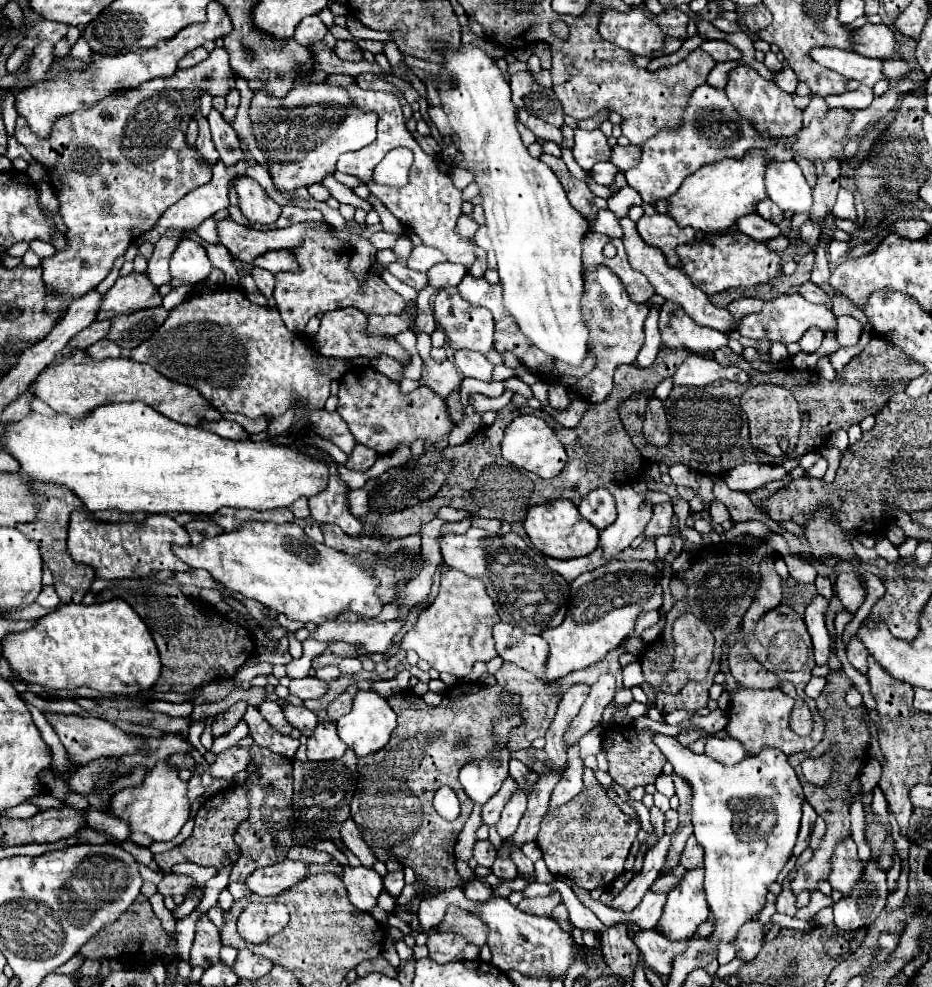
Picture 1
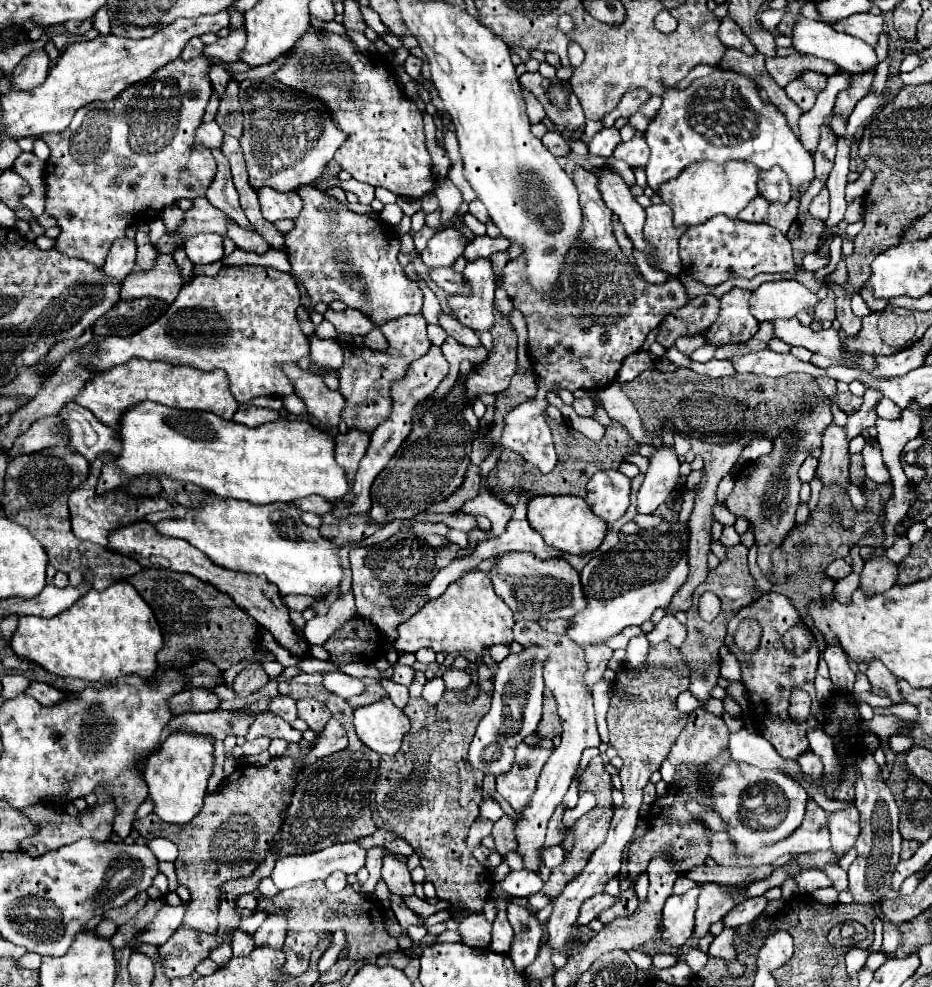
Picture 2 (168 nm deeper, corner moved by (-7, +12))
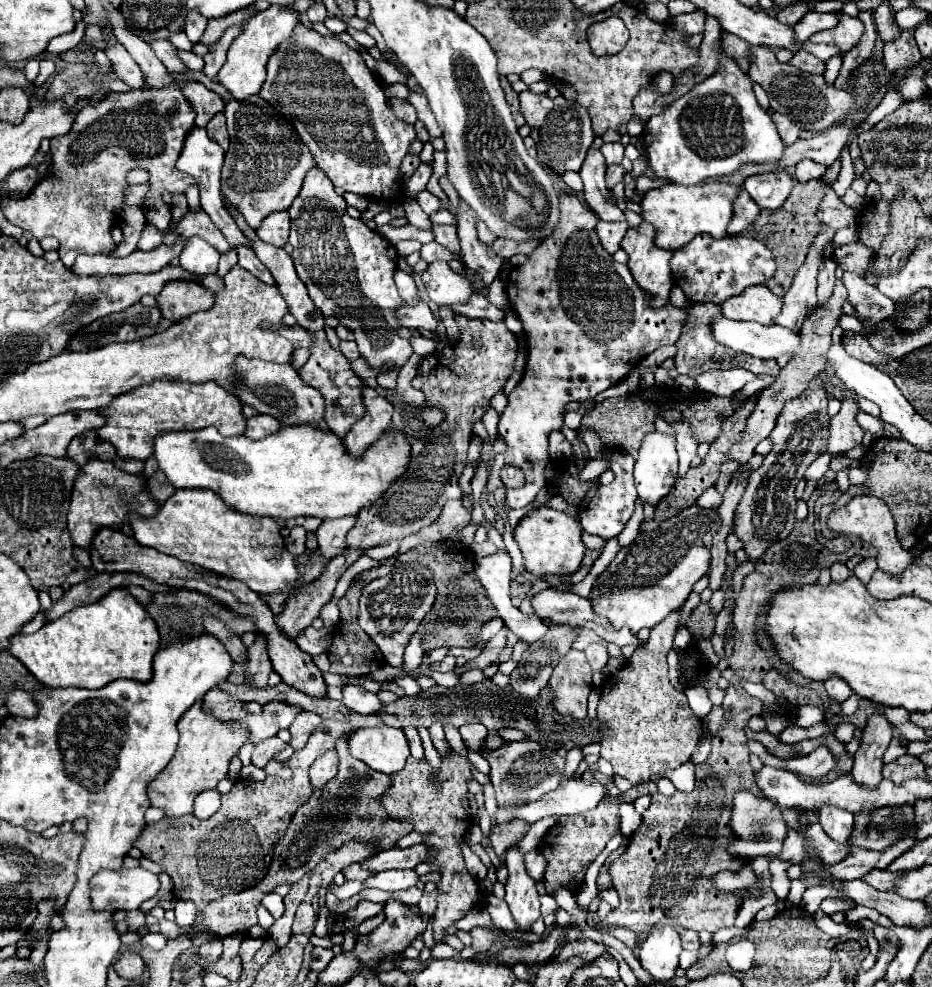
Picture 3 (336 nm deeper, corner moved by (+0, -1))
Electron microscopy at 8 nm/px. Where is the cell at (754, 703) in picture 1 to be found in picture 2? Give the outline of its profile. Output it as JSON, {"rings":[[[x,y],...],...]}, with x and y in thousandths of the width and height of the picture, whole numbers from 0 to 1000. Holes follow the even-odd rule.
{"rings":[[[822,601],[811,611],[794,617],[794,621],[781,631],[781,641],[785,641],[785,637],[790,637],[796,627],[809,627],[818,633],[815,656],[809,664],[805,664],[805,676],[803,674],[796,676],[796,692],[803,698],[803,704],[807,708],[815,745],[824,749],[839,767],[856,769],[856,765],[867,759],[865,739],[880,737],[880,733],[876,728],[867,728],[863,733],[850,730],[850,726],[845,724],[848,702],[850,698],[861,698],[873,710],[871,686],[876,684],[880,658],[869,637],[861,631],[858,621],[852,617],[848,607],[837,601]],[[867,678],[871,678],[871,682]]]}

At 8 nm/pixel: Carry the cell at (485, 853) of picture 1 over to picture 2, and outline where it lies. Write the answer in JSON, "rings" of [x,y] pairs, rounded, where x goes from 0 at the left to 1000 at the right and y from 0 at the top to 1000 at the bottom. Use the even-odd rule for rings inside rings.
{"rings":[[[539,826],[528,840],[528,848],[532,854],[532,860],[536,866],[543,866],[545,862],[552,862],[554,854],[552,854],[552,828],[549,826]]]}

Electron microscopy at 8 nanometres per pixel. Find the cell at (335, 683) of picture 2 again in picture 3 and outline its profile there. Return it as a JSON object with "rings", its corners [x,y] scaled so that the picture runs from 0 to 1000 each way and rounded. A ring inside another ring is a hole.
{"rings":[[[370,695],[366,711],[374,719],[385,721],[385,723],[400,723],[400,721],[405,721],[405,717],[409,717],[405,703],[398,703],[385,695]]]}

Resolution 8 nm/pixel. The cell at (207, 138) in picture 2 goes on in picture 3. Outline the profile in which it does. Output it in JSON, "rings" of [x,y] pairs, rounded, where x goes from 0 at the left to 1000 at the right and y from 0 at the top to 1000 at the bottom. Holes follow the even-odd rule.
{"rings":[[[207,130],[207,134],[203,134],[203,138],[198,140],[198,150],[194,152],[194,158],[190,162],[190,170],[194,174],[205,176],[211,184],[214,184],[214,195],[216,195],[216,211],[224,217],[224,221],[229,223],[229,227],[239,235],[239,239],[244,241],[244,245],[252,251],[254,247],[263,247],[269,251],[267,243],[261,239],[261,235],[254,231],[252,223],[246,219],[244,211],[237,205],[237,170],[239,170],[239,150],[233,148],[229,142],[224,142],[222,134],[218,130]]]}

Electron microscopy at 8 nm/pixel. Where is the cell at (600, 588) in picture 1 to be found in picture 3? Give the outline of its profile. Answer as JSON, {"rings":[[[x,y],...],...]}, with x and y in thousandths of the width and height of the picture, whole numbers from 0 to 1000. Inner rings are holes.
{"rings":[[[739,513],[705,537],[686,541],[675,553],[668,553],[658,569],[641,584],[632,602],[636,620],[649,624],[660,638],[673,634],[681,642],[688,636],[701,636],[718,620],[735,612],[744,592],[761,578],[765,539],[769,539],[765,517]]]}

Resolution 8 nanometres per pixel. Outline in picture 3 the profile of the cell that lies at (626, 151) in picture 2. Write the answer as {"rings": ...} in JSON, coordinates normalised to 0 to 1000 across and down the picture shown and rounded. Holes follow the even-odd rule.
{"rings":[[[656,166],[651,168],[651,186],[653,190],[658,190],[662,184],[668,184],[668,178],[671,178],[671,170],[666,166]]]}

